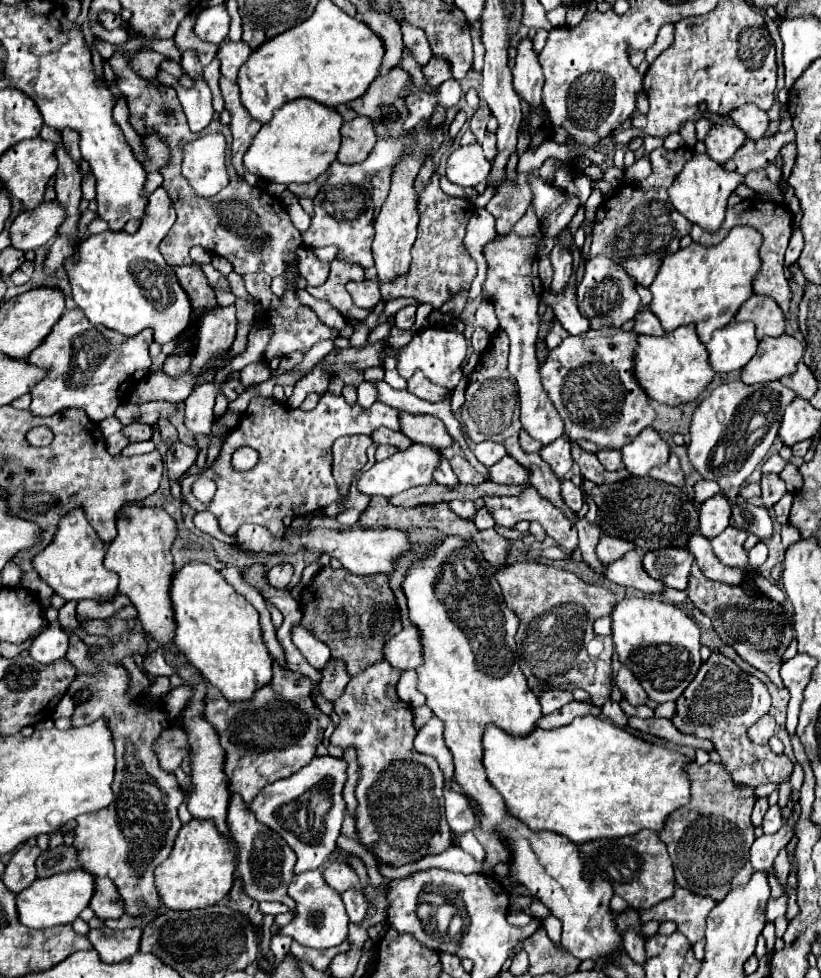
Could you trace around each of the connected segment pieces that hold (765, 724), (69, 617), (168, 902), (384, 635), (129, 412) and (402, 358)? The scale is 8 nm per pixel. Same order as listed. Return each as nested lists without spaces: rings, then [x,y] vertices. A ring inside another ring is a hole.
[[[766,714],[748,730],[748,736],[752,738],[754,744],[766,744],[774,734],[774,726],[776,726],[774,718],[770,714]]]
[[[66,602],[66,606],[60,608],[58,622],[60,622],[62,628],[66,628],[66,626],[76,628],[78,626],[78,622],[76,622],[76,602]]]
[[[192,820],[182,826],[170,856],[156,868],[156,890],[168,910],[194,910],[220,902],[234,884],[238,848],[224,840],[210,820]]]
[[[324,568],[316,574],[316,578],[302,588],[300,594],[302,606],[302,626],[308,628],[316,638],[320,638],[332,652],[334,658],[346,662],[350,676],[360,674],[366,666],[382,660],[384,644],[396,636],[400,626],[400,614],[396,608],[394,594],[388,586],[386,574],[374,576],[356,576],[346,568]],[[342,612],[346,616],[346,628],[334,630],[328,622],[332,614]]]
[[[124,402],[124,404],[120,404],[120,408],[116,410],[116,418],[118,418],[124,426],[128,426],[128,424],[136,422],[136,418],[138,418],[138,408],[136,408],[134,404],[130,404],[130,402]]]
[[[430,328],[426,334],[414,334],[410,344],[400,350],[390,350],[390,354],[398,352],[398,370],[402,378],[410,378],[416,370],[422,370],[434,384],[454,390],[462,378],[462,362],[466,356],[466,338],[462,334],[454,334],[446,328]],[[432,332],[432,334],[428,334]]]

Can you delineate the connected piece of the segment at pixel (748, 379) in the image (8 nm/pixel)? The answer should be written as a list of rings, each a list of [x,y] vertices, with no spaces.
[[[782,334],[778,338],[764,338],[758,344],[756,356],[742,368],[740,380],[744,384],[764,384],[772,380],[780,380],[786,374],[796,372],[796,366],[804,354],[804,346]]]

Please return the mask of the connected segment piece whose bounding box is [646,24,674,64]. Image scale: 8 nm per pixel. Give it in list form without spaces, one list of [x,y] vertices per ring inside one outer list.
[[[666,24],[660,28],[660,34],[656,38],[656,42],[646,50],[646,60],[652,64],[674,40],[674,24]]]

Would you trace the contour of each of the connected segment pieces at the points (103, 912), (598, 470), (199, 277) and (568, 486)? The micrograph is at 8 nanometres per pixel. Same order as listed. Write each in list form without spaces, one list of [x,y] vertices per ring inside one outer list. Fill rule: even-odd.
[[[96,878],[96,888],[90,900],[90,908],[100,920],[108,918],[120,918],[124,914],[124,906],[120,900],[120,894],[112,880],[108,878]]]
[[[572,444],[572,458],[574,462],[580,466],[580,472],[586,480],[592,480],[596,484],[612,484],[618,480],[628,478],[630,474],[626,470],[616,470],[616,472],[606,472],[604,466],[598,462],[598,458],[590,452],[584,452],[582,448],[576,448],[576,444]]]
[[[178,266],[174,268],[180,286],[188,292],[192,308],[214,308],[216,306],[216,296],[214,290],[210,288],[204,272],[198,266]]]
[[[564,480],[562,482],[562,490],[560,490],[560,496],[564,500],[564,504],[572,510],[572,512],[580,512],[582,508],[582,490],[578,486],[572,484],[572,480]]]

